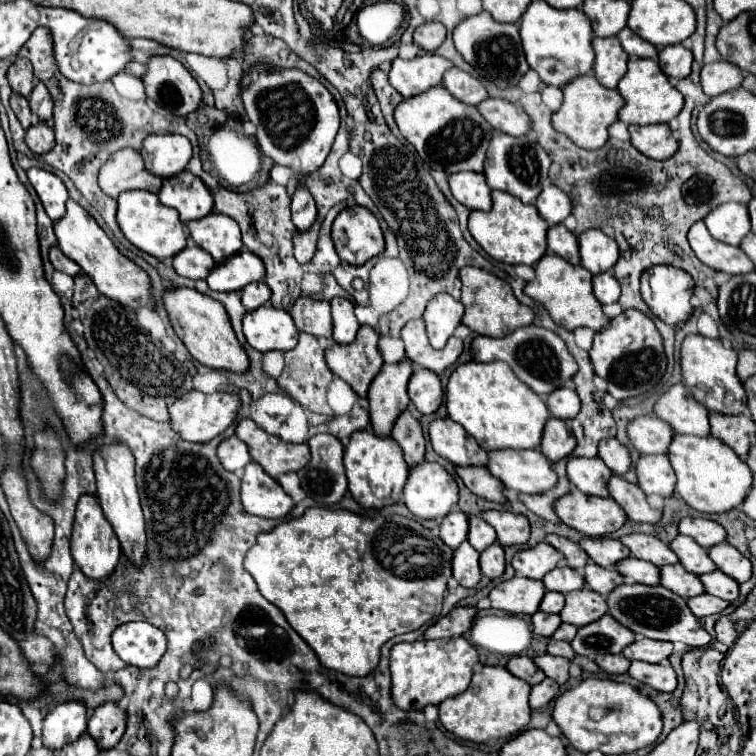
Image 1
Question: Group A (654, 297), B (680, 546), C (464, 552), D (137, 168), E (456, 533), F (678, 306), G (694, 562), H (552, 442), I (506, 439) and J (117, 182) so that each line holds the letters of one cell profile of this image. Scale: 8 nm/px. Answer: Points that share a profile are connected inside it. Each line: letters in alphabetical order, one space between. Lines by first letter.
A F
B G
C
D J
E
H
I

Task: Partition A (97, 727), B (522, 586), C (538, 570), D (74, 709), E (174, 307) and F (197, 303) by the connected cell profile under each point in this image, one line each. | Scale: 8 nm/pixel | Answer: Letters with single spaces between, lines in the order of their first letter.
A
B
C
D
E F

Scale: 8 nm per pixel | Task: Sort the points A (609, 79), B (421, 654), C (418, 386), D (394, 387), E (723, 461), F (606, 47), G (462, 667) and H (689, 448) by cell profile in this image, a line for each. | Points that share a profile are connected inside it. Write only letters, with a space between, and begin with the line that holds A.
A F
B G
C
D
E H

